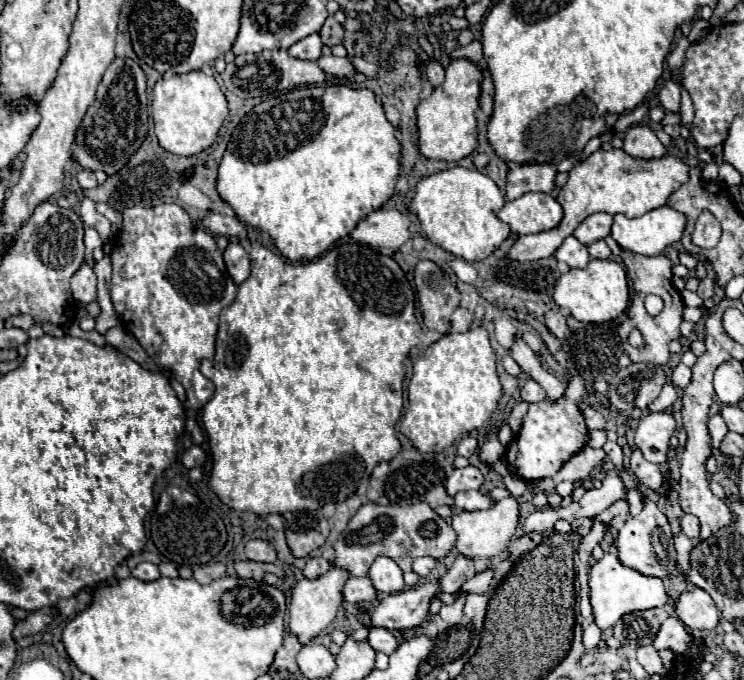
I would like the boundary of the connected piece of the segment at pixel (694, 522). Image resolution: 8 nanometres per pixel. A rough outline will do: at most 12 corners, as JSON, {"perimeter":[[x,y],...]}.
{"perimeter":[[684,515],[682,531],[694,541],[700,539],[700,521],[696,515]]}

